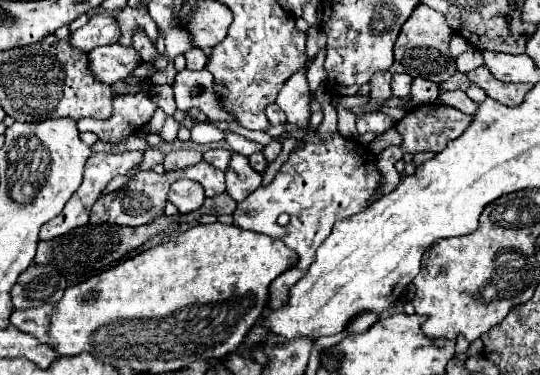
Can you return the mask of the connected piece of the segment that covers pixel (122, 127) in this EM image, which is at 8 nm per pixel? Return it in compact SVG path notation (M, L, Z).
M148 92L138 94L124 94L114 98L114 112L108 120L94 120L82 118L78 120L78 128L90 130L100 136L102 142L118 144L126 136L130 136L140 124L148 124L156 110L156 104L150 100Z

